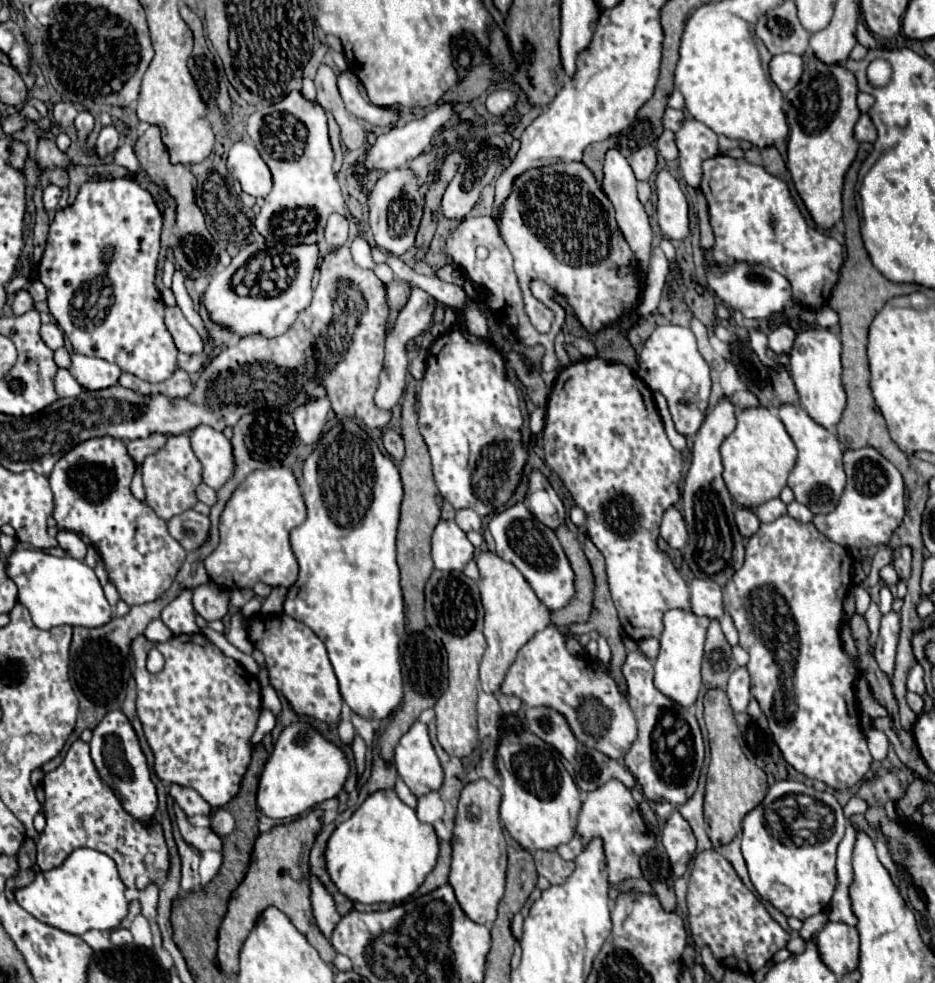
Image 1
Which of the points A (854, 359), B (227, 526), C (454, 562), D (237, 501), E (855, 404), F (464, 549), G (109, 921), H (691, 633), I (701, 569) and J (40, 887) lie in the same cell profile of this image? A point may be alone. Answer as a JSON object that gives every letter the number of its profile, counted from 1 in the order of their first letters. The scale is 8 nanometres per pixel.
{"A":1,"B":2,"C":3,"D":2,"E":1,"F":3,"G":4,"H":5,"I":6,"J":4}

